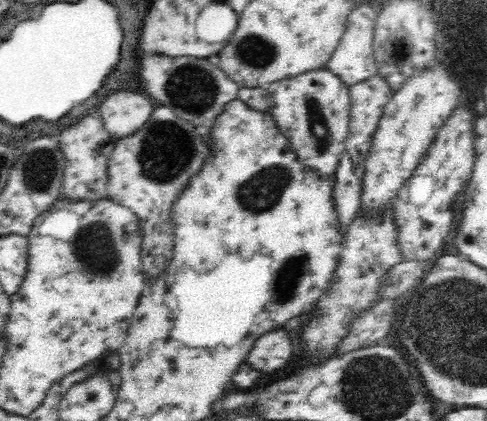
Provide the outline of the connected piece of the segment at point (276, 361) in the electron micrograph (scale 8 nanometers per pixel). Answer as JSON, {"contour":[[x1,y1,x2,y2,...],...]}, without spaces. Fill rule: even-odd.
{"contour":[[284,328,272,330,260,336,245,362,264,376,281,372,292,362,292,338]]}

